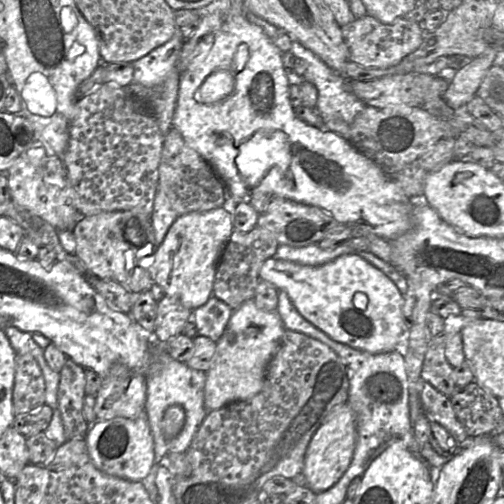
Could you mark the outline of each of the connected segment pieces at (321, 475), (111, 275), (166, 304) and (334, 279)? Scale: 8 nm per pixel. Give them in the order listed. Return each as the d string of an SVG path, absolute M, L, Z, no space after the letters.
M348 403L332 410L311 437L304 456L302 474L316 494L331 488L344 474L352 460L357 442L355 415Z
M117 211L117 212L102 212L91 216L82 216L72 229L75 237L76 248L75 255L81 260L86 269L94 276L103 280L114 280L120 284L128 278L127 257L132 257L131 269L133 264L135 267L145 269L143 273L150 273L150 267L154 262L154 255L152 252L148 256L140 258L137 256L139 250L143 250L147 245L148 238L145 234L145 240L141 246L136 247L127 242L124 238L124 226L130 219L137 219L136 215L143 215L141 213L133 213L131 211Z
M165 295L157 302L157 315L153 332L162 341L181 334L192 310L185 307L177 297Z
M344 254L319 265L266 259L259 269L259 279L285 291L297 311L335 341L369 353L394 351L404 331L403 295L379 269L363 258Z

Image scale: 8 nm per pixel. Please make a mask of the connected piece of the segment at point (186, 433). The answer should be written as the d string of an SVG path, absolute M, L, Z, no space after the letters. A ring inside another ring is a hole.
M158 342L152 345L152 363L146 372L146 404L148 422L153 437L154 464L160 463L168 452L185 452L192 438L204 420L207 411L204 406L204 387L206 374L202 370L188 367L185 362L173 359L166 351L166 343ZM178 404L184 408L185 423L177 437L166 440L161 429L164 411L171 405Z

